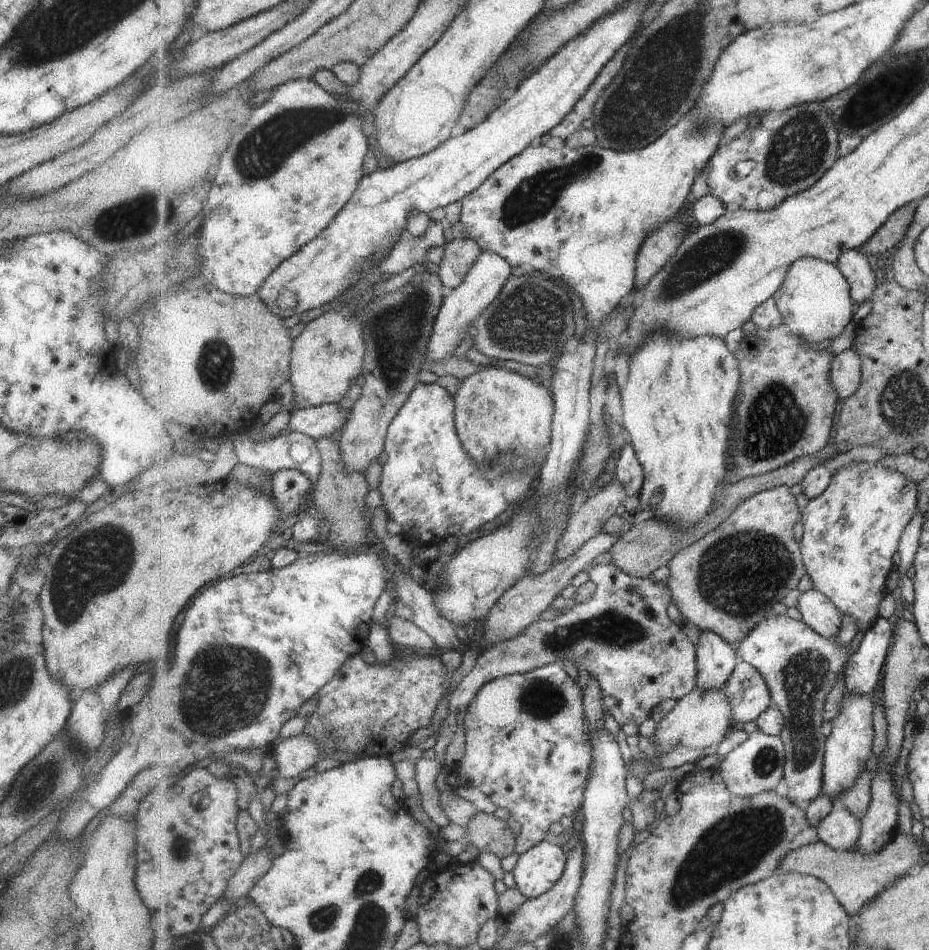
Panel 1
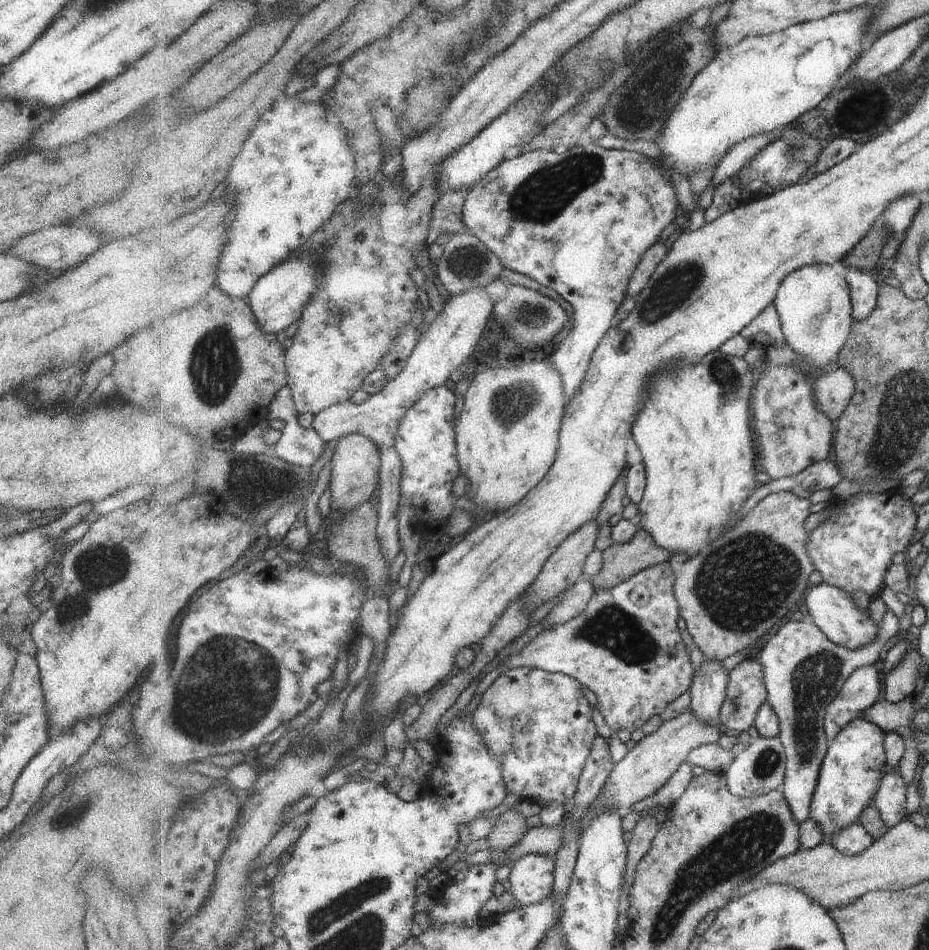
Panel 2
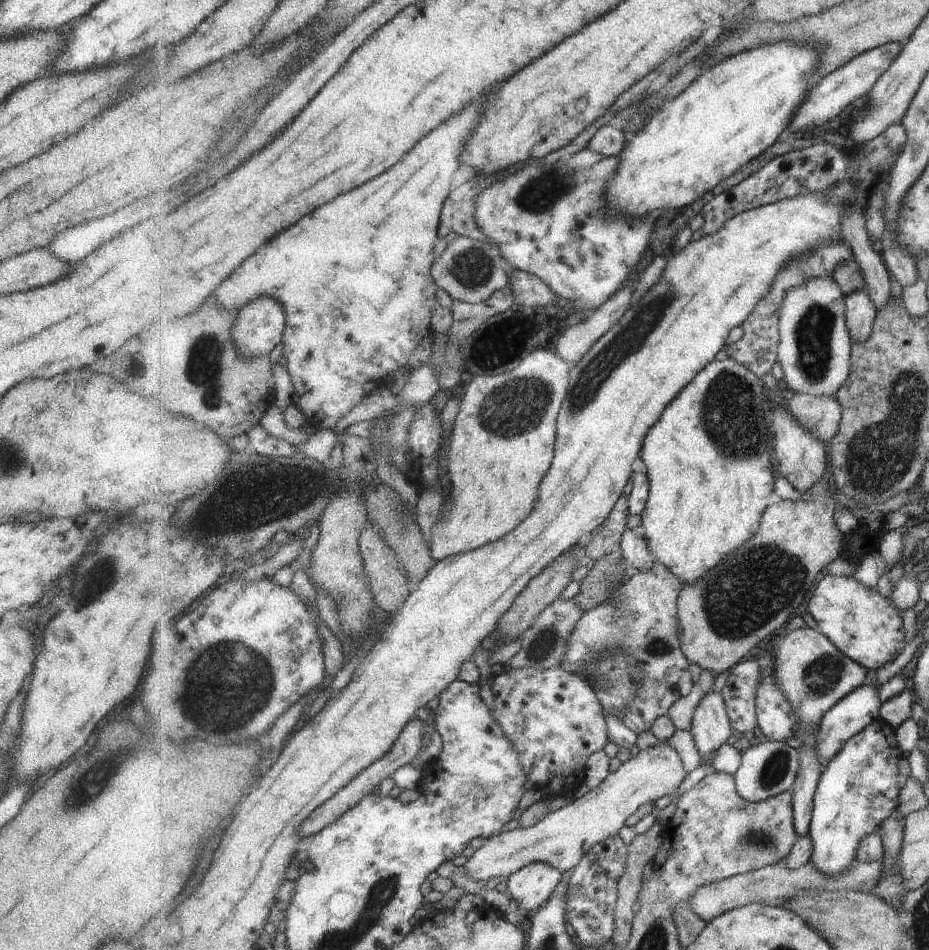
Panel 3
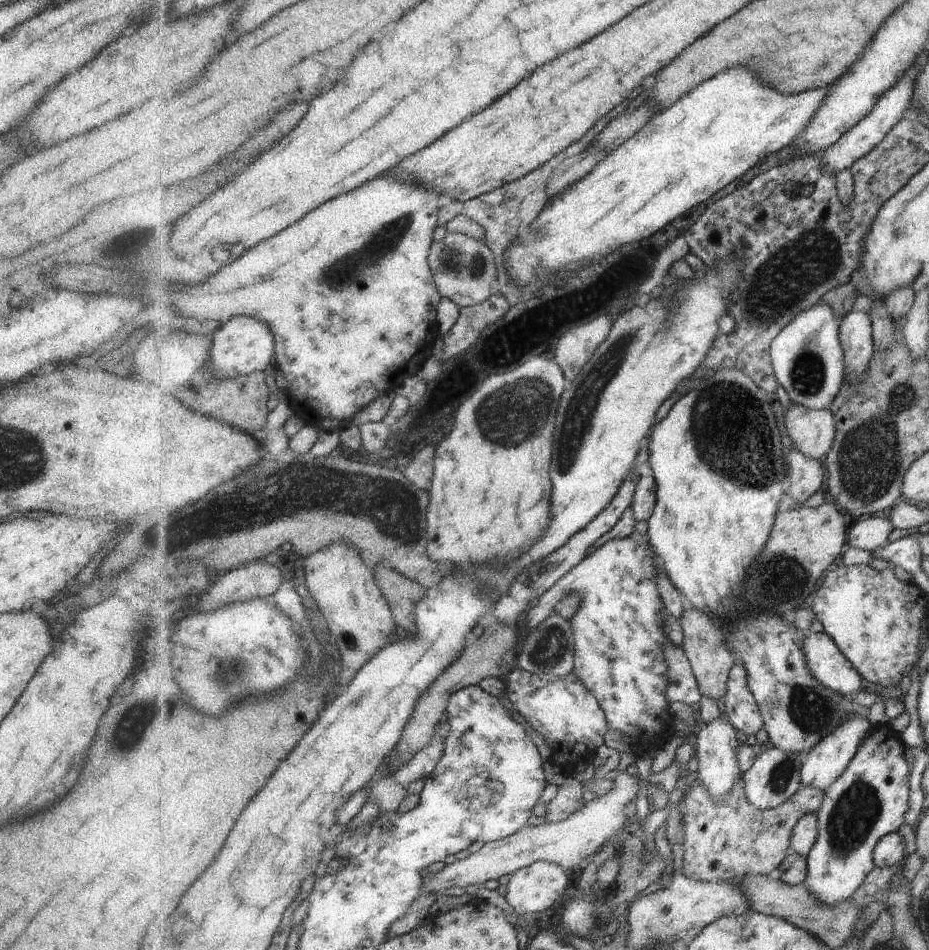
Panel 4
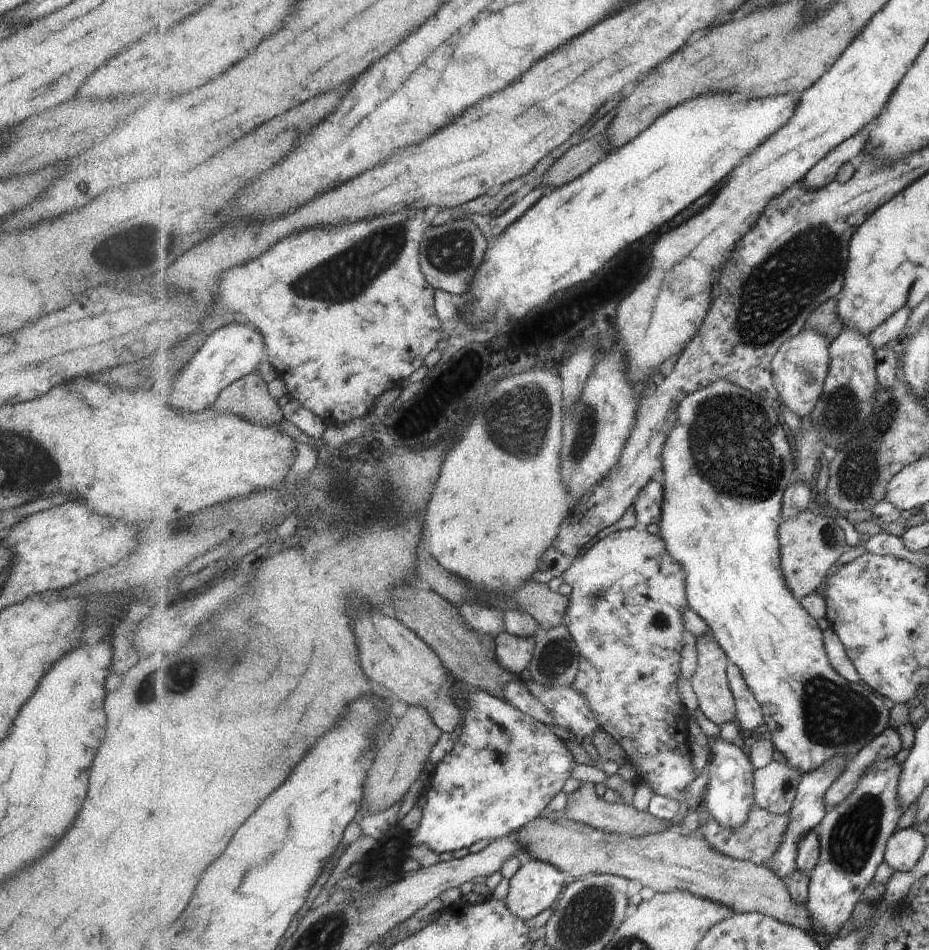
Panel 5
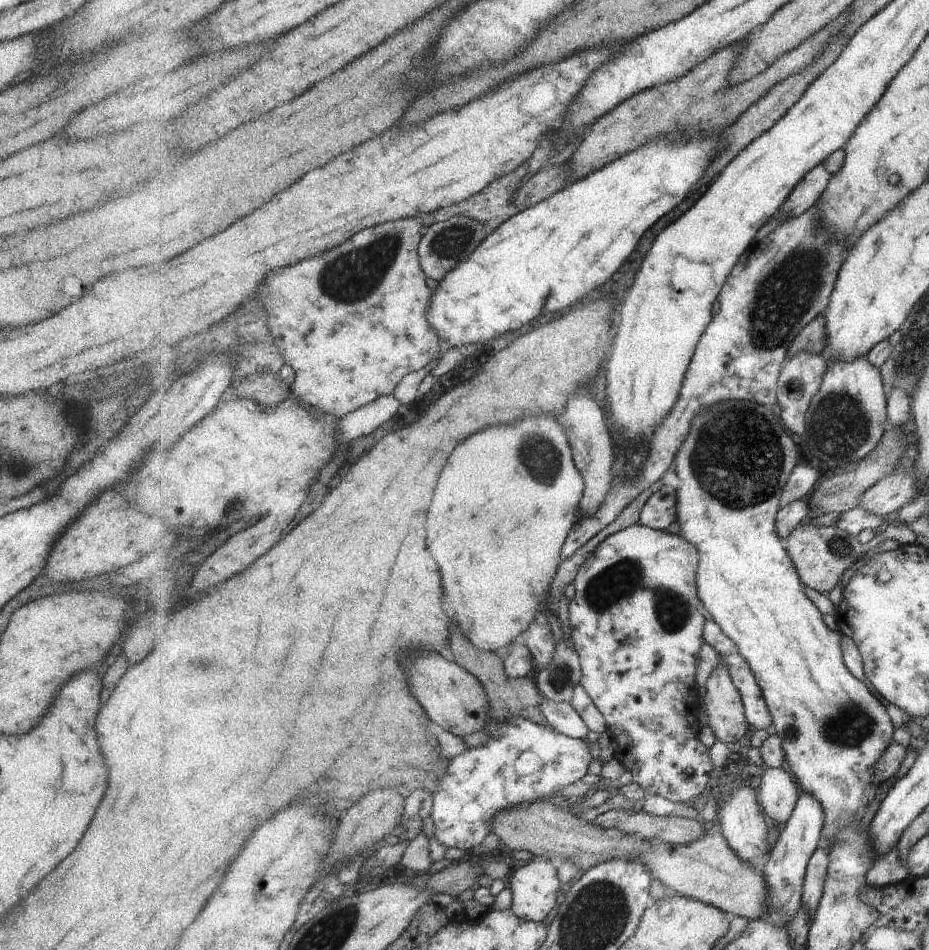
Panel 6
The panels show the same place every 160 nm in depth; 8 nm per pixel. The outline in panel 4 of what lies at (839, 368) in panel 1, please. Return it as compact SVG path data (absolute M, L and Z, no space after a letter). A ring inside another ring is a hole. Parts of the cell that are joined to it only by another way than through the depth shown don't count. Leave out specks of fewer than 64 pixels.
M791 402L785 414L790 445L806 457L823 460L836 440L837 421L830 409L813 409Z

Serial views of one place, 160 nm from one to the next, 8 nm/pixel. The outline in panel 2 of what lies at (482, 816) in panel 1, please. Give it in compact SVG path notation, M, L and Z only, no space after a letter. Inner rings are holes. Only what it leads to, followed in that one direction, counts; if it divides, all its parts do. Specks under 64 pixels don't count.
M513 808L499 816L494 831L487 838L489 849L508 849L517 844L527 831L525 828L526 817Z

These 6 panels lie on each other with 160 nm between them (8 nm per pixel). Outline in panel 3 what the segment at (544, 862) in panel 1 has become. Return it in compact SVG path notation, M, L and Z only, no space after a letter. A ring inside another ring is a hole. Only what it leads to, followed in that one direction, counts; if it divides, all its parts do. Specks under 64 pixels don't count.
M533 863L509 877L507 896L523 909L536 912L549 902L562 882L563 872L550 864Z

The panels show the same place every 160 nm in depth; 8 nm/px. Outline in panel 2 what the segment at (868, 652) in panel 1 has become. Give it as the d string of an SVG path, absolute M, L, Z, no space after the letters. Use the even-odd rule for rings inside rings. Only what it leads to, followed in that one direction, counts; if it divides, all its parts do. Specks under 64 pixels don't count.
M873 666L856 670L833 704L826 716L826 735L834 741L843 729L857 719L863 719L864 712L873 708L880 700L879 672Z

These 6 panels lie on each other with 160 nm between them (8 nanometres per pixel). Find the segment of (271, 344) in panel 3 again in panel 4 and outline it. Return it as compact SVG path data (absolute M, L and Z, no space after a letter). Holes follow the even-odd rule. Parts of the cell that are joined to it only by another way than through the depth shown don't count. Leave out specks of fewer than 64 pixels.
M240 316L216 329L210 350L210 373L216 379L232 379L261 372L275 360L276 340L271 327L258 318Z

